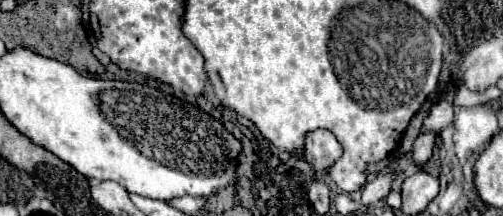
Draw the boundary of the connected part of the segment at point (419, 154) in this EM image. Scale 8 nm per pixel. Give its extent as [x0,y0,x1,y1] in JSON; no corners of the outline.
[412,131,436,165]

